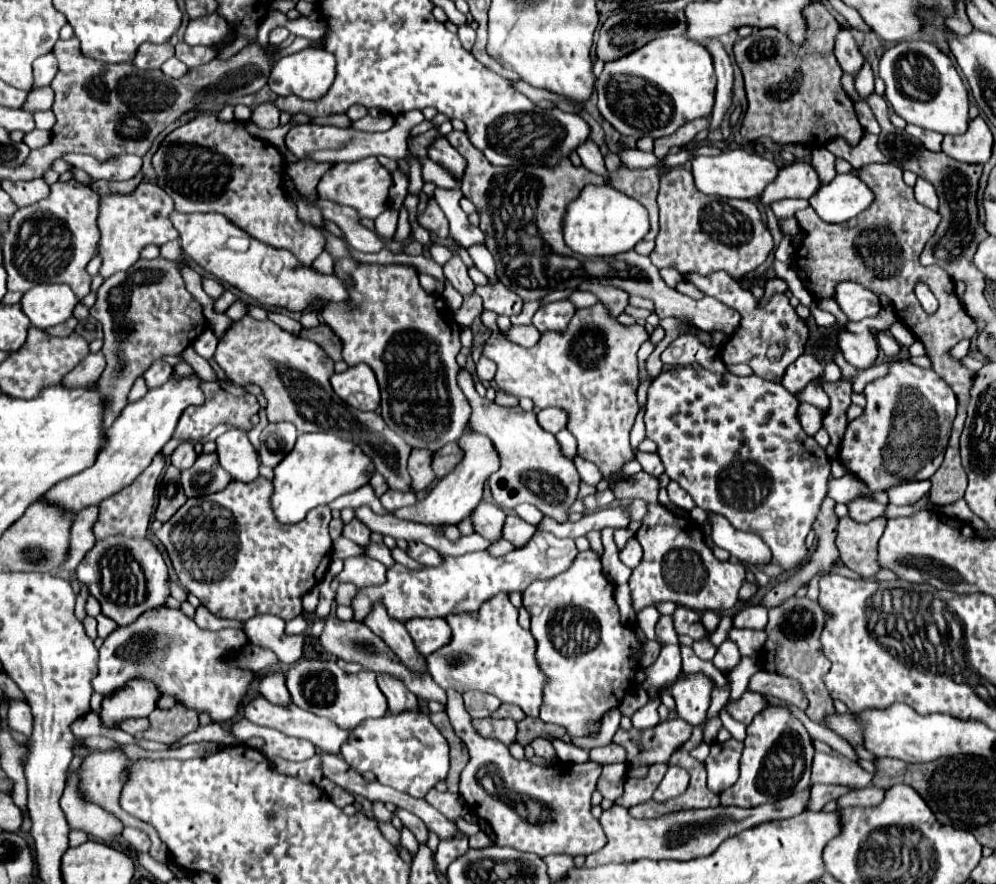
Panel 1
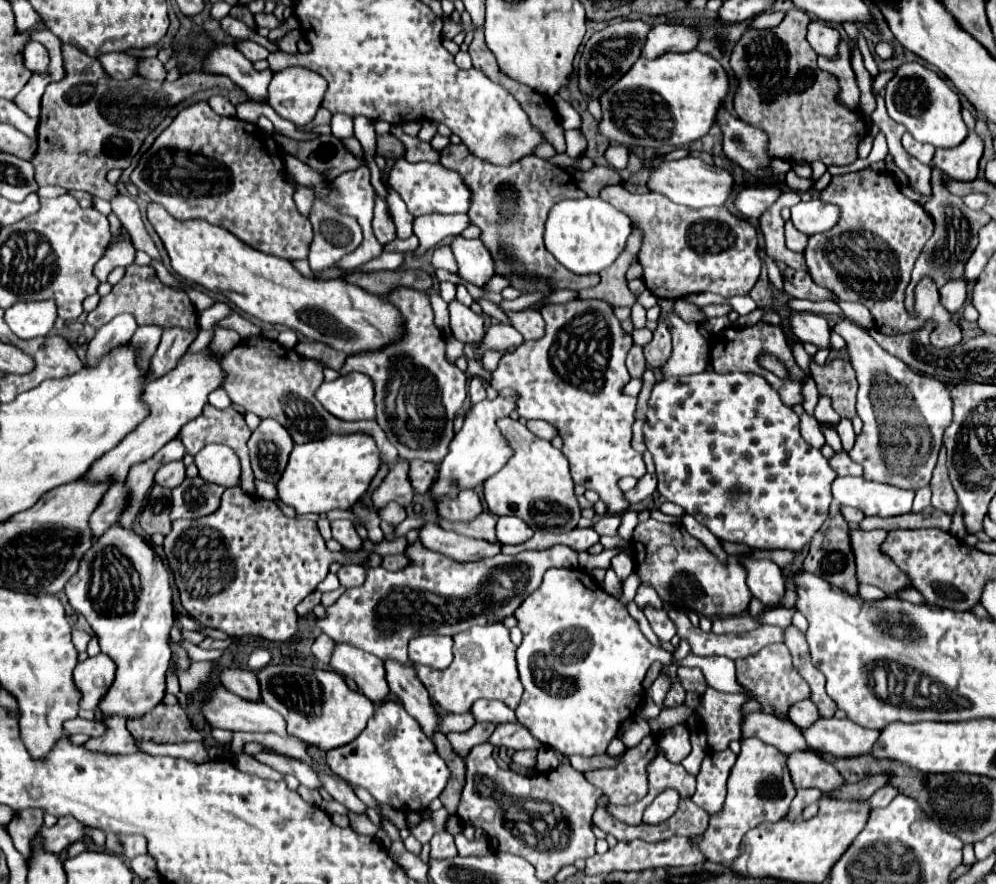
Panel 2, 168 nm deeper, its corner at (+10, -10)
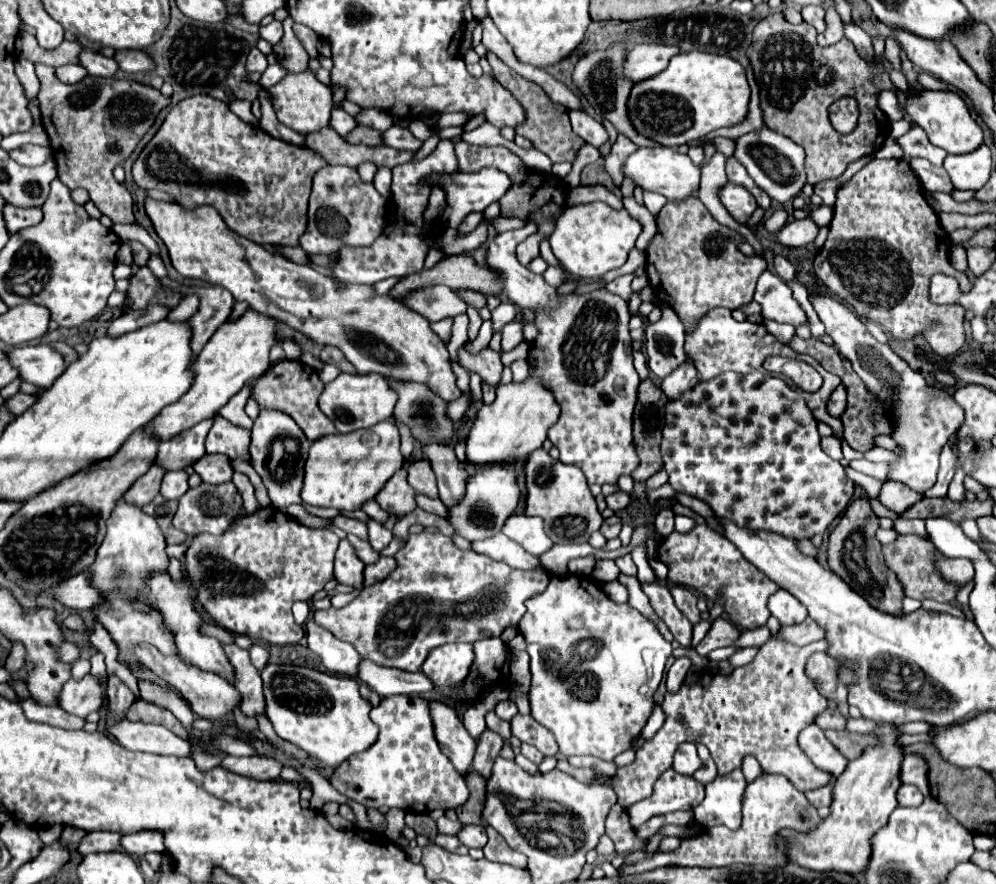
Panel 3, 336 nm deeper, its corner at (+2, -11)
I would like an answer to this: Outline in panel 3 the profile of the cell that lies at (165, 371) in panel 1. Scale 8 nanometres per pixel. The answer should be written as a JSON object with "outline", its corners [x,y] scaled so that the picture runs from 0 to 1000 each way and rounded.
{"outline":[[[160,314],[165,324],[178,326],[183,331],[189,334],[197,334],[201,338],[201,347],[199,352],[189,361],[189,368],[193,372],[193,381],[191,381],[191,393],[195,404],[203,397],[203,393],[207,390],[207,386],[213,381],[213,377],[231,359],[235,338],[233,334],[229,334],[229,329],[225,329],[223,325],[187,325],[170,314]]]}

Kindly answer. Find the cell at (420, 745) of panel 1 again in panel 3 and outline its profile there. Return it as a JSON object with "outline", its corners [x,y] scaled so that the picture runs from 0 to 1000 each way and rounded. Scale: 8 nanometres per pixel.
{"outline":[[[394,786],[394,788],[384,788],[382,798],[373,802],[373,813],[382,822],[380,836],[369,850],[363,850],[361,854],[349,856],[345,863],[341,863],[333,879],[331,886],[347,902],[363,908],[369,915],[378,913],[398,913],[404,917],[414,917],[414,920],[432,920],[436,915],[458,915],[470,904],[470,890],[464,881],[464,877],[454,868],[454,863],[444,854],[436,827],[434,827],[434,816],[430,809],[430,791],[422,786]]]}

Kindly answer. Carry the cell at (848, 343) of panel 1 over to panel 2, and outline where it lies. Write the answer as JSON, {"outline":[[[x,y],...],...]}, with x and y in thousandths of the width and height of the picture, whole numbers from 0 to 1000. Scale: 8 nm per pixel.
{"outline":[[[793,353],[791,373],[803,387],[815,387],[823,394],[833,394],[833,369],[827,357],[813,353]]]}

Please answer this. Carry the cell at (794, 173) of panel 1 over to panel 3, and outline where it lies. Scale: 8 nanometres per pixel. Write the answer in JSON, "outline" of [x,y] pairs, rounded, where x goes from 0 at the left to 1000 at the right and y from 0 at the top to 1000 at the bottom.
{"outline":[[[729,207],[723,214],[723,227],[727,230],[727,234],[731,236],[731,241],[741,250],[741,252],[749,252],[755,241],[759,239],[759,225],[755,225],[753,216],[749,216],[743,209],[737,207]]]}

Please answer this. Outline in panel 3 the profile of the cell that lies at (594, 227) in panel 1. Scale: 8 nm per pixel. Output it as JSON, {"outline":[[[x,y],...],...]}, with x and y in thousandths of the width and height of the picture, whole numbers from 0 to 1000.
{"outline":[[[596,227],[566,236],[558,250],[556,264],[552,266],[552,277],[568,307],[580,313],[600,313],[629,298],[629,291],[637,279],[643,261],[645,255],[635,248],[629,236],[618,239],[604,227]]]}

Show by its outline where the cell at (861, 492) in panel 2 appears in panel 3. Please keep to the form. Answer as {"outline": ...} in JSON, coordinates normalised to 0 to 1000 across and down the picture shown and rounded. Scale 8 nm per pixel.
{"outline":[[[890,544],[886,549],[884,558],[882,558],[882,567],[890,576],[894,576],[894,578],[898,578],[902,583],[906,583],[910,576],[914,576],[924,564],[926,564],[924,558],[916,555],[914,551],[910,551],[908,546],[902,546],[902,544]]]}

